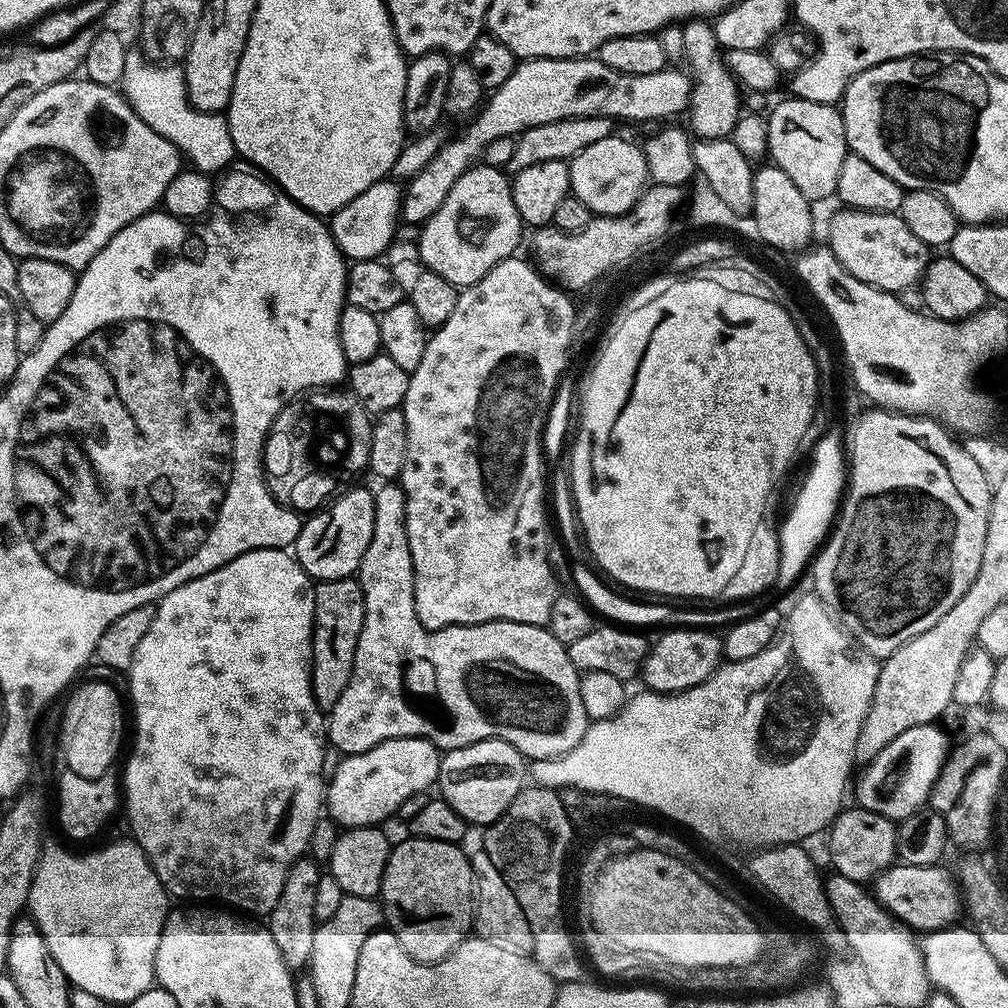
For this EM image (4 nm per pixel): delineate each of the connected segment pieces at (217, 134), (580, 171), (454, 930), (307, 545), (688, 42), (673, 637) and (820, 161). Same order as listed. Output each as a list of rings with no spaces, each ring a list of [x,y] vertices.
[[[129,50],[126,54],[126,70],[120,79],[124,97],[129,106],[162,138],[180,149],[180,155],[197,172],[220,174],[236,156],[236,147],[230,138],[227,119],[219,112],[203,112],[190,102],[184,70],[180,66],[165,66],[153,62],[140,50]]]
[[[613,134],[586,146],[577,156],[568,161],[570,192],[596,216],[624,216],[642,198],[649,187],[650,177],[644,149],[632,140],[623,140]]]
[[[407,838],[388,854],[379,899],[387,927],[410,954],[423,964],[445,960],[469,935],[474,924],[474,881],[463,847],[441,840]]]
[[[371,487],[352,488],[342,493],[332,505],[328,504],[312,512],[301,523],[294,555],[313,581],[355,577],[359,573],[362,554],[366,554],[366,546],[370,546],[370,538],[374,534],[372,493]]]
[[[704,18],[689,20],[679,29],[678,40],[682,45],[683,58],[685,56],[688,59],[686,68],[692,77],[692,99],[686,113],[686,119],[692,123],[693,129],[691,128],[691,131],[693,133],[696,131],[695,135],[702,140],[722,140],[731,137],[735,123],[738,122],[742,115],[742,108],[740,108],[742,89],[737,84],[736,79],[732,77],[732,72],[726,63],[725,53],[722,51],[718,38],[714,34],[712,24]]]
[[[676,628],[648,649],[642,665],[642,677],[653,692],[681,692],[700,684],[722,663],[724,645],[719,635],[700,628]]]
[[[787,99],[766,116],[771,163],[790,176],[808,201],[835,197],[842,162],[850,154],[841,109],[831,104]]]

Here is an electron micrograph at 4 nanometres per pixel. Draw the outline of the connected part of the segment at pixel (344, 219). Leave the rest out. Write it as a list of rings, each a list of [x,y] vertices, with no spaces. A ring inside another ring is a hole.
[[[385,178],[374,182],[374,186],[366,186],[358,198],[350,198],[346,206],[333,212],[330,217],[332,237],[345,261],[381,259],[396,239],[396,228],[401,223],[400,201],[402,188],[395,179]]]

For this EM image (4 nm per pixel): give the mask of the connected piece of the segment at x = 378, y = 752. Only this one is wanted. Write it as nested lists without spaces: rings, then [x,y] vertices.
[[[395,736],[365,752],[353,756],[344,756],[336,769],[331,769],[326,784],[326,812],[341,829],[371,828],[383,825],[383,820],[395,817],[402,802],[411,796],[427,793],[428,787],[435,785],[440,778],[440,758],[442,752],[436,745],[417,736]]]

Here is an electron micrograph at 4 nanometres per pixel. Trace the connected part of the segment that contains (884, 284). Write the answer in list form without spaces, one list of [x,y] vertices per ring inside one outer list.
[[[847,206],[839,209],[828,224],[827,247],[846,266],[854,278],[866,282],[884,292],[903,293],[903,288],[919,285],[924,271],[928,269],[930,250],[916,235],[910,226],[902,222],[896,212],[862,212],[858,208]]]

